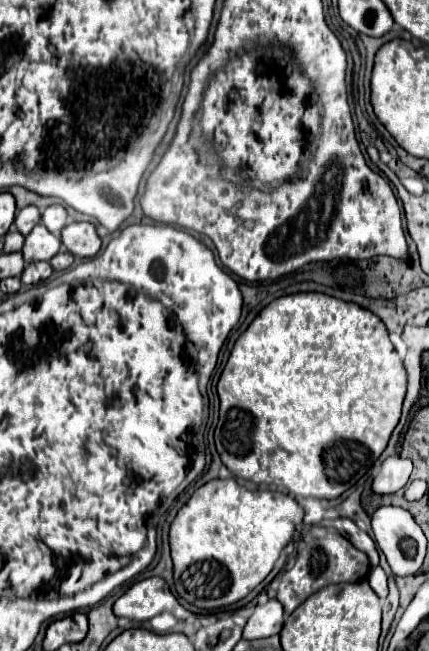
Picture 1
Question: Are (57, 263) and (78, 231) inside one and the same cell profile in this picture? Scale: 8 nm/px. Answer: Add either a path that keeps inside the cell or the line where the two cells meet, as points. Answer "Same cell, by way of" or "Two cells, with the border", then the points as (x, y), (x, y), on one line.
Two cells, with the border (63, 248), (67, 249), (68, 251), (71, 251), (74, 254), (74, 257), (77, 258), (77, 260)

